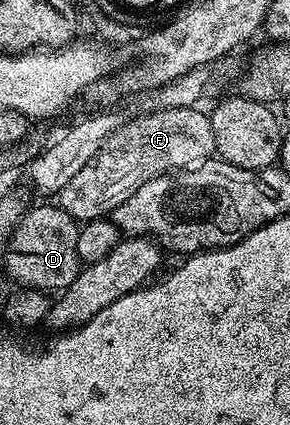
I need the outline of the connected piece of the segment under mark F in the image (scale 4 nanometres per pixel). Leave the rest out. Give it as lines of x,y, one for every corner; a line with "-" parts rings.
198,106
182,107
181,109
161,109
160,111
149,111
146,113
139,113
139,116
128,118
123,126
117,128
107,142
103,144
103,148
97,153
97,157
93,161
89,161
89,165
85,165
85,169
81,169
81,173
77,173
77,177
73,177
73,181
69,181
69,185
65,185
65,189
61,189
57,196
58,206
65,209
65,213
69,213
77,221
86,221
88,219
102,219
110,216
117,209
117,205
121,205
125,200
131,196
132,191
138,189
141,180
153,179
157,175
165,175
171,172
178,173
184,169
190,169
214,156
215,145
213,139
213,129
211,128
211,116
206,110
200,109

